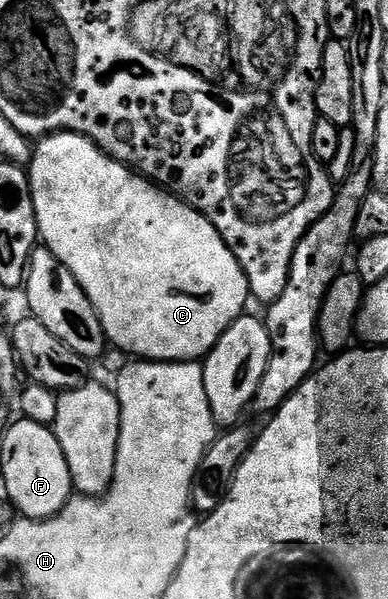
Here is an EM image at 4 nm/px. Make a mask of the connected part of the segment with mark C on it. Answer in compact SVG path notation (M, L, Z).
M56 132L42 137L34 145L29 175L31 177L31 197L42 243L63 263L65 270L69 270L69 274L77 278L81 290L89 298L89 302L95 308L95 313L99 315L99 321L108 341L114 347L116 344L121 351L128 352L128 357L140 360L186 358L196 362L202 361L212 346L221 338L221 334L225 334L225 330L229 330L233 321L239 319L241 313L246 309L243 307L246 306L251 296L247 279L233 250L227 248L227 243L223 241L221 234L217 234L214 226L196 208L189 207L178 196L168 192L165 188L160 188L146 176L131 171L113 157L106 156L87 136L82 136L80 132Z

